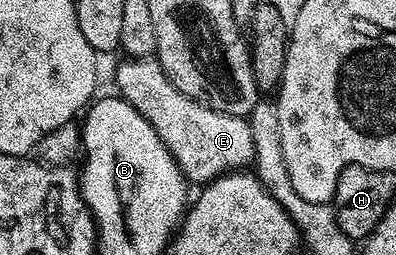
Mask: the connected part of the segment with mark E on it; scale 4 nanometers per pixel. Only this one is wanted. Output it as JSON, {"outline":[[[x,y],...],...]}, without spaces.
{"outline":[[[156,57],[122,60],[117,67],[116,94],[151,121],[190,184],[212,183],[221,175],[248,168],[254,162],[255,143],[248,118],[216,111],[187,97],[187,93],[179,93]]]}

